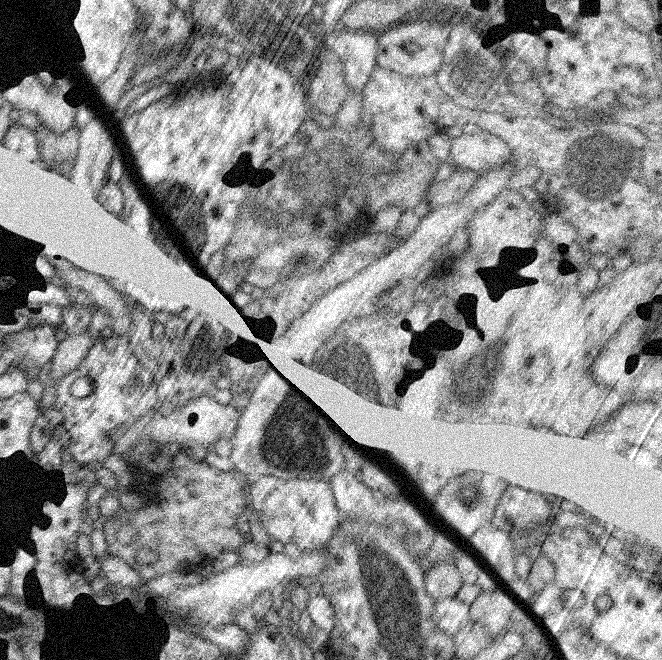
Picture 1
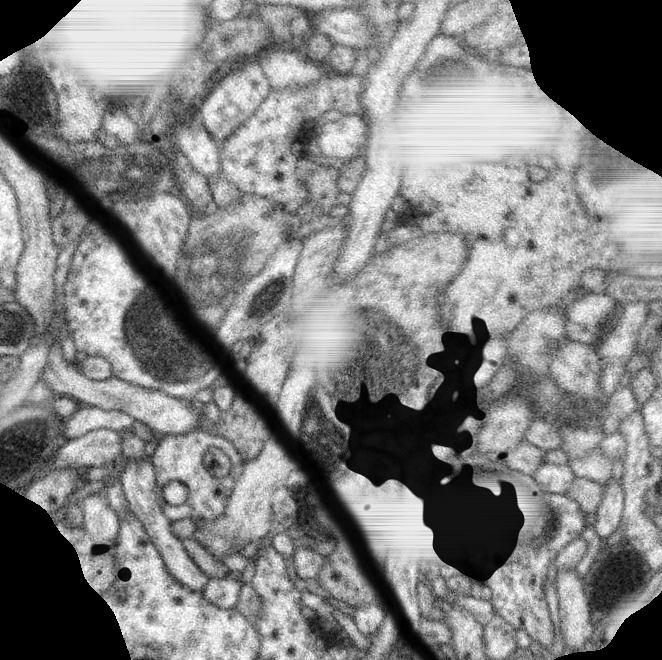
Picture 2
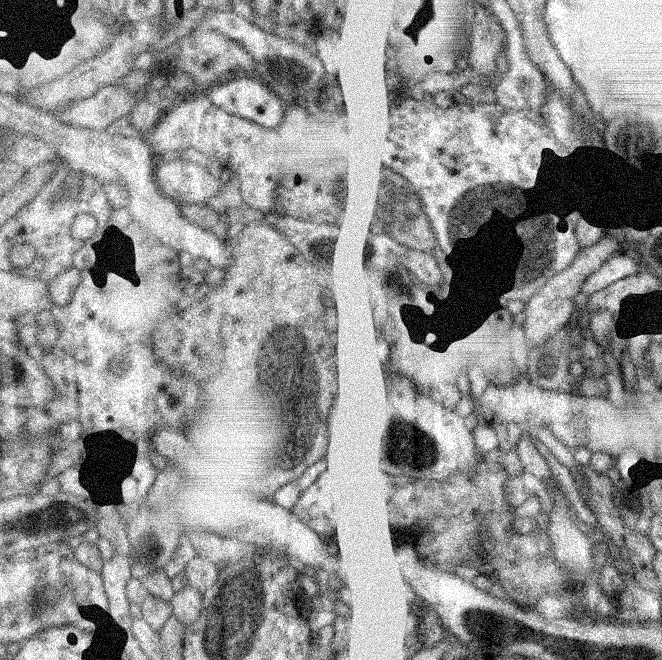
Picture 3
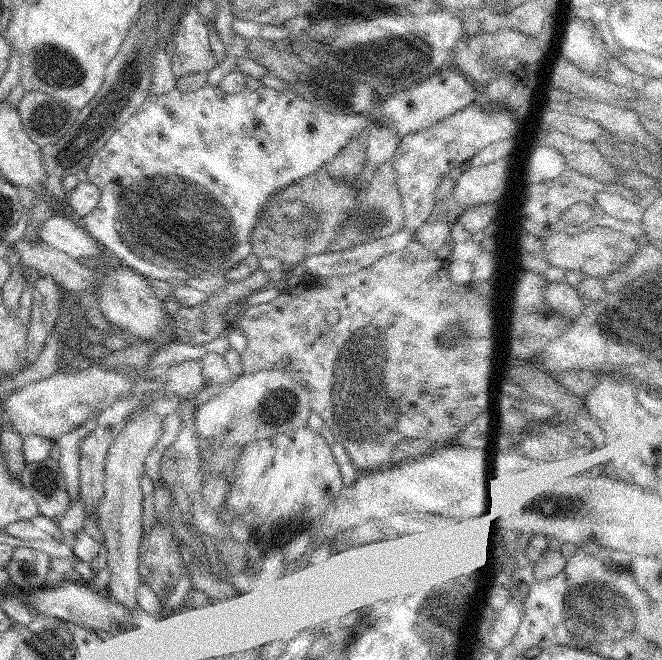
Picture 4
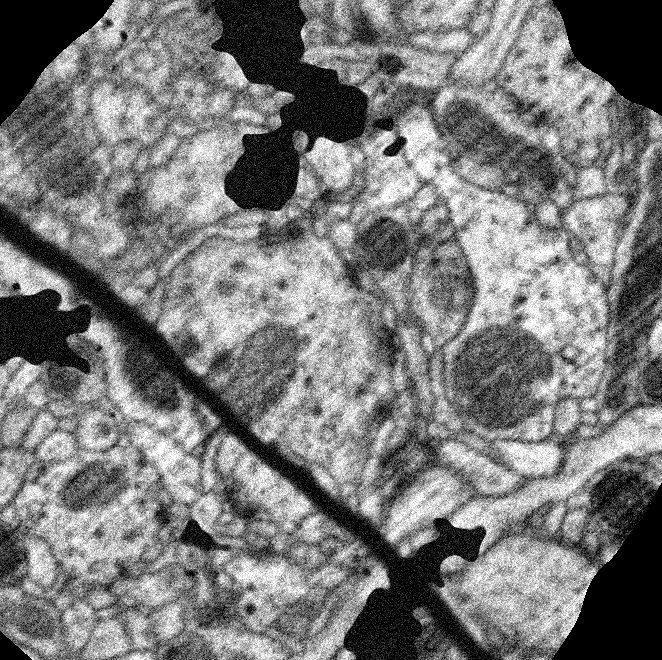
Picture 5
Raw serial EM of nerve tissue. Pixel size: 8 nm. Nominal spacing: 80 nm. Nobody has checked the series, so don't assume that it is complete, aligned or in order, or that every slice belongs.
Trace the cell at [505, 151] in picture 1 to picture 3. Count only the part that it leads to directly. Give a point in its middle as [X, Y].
[187, 183]

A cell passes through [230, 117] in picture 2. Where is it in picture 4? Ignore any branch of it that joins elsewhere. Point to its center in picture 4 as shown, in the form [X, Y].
[175, 180]

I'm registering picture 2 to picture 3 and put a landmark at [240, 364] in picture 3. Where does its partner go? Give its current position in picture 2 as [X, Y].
[404, 305]

